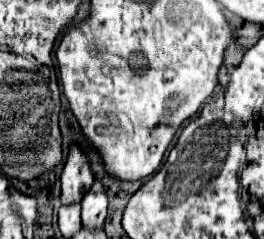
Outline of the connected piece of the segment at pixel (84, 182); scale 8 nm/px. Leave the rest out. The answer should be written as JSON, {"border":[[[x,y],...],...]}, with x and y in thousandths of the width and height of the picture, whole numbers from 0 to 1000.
{"border":[[[295,611],[265,619],[265,653],[258,653],[258,678],[242,695],[242,720],[235,720],[227,753],[235,753],[227,845],[242,862],[303,854],[311,828],[326,820],[326,803],[348,787],[356,728],[341,711],[341,686],[333,686],[326,653],[311,644],[311,628]]]}

